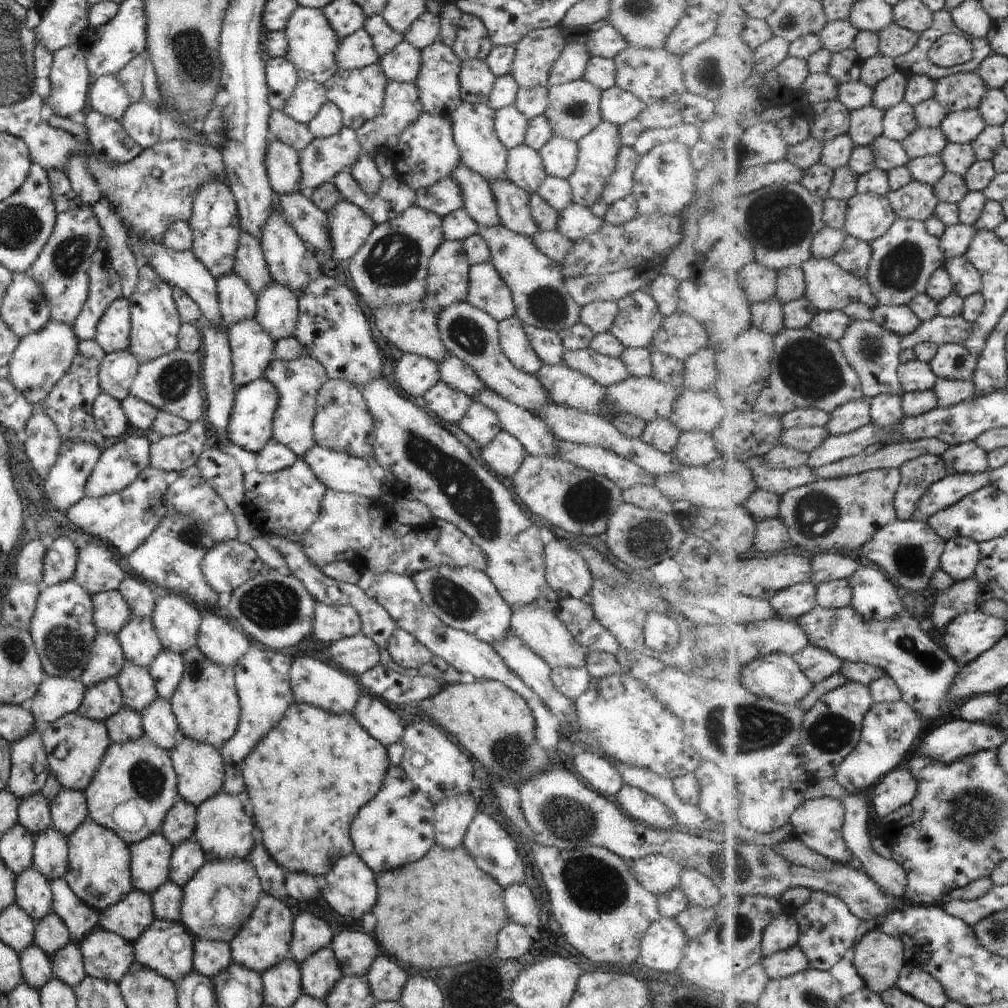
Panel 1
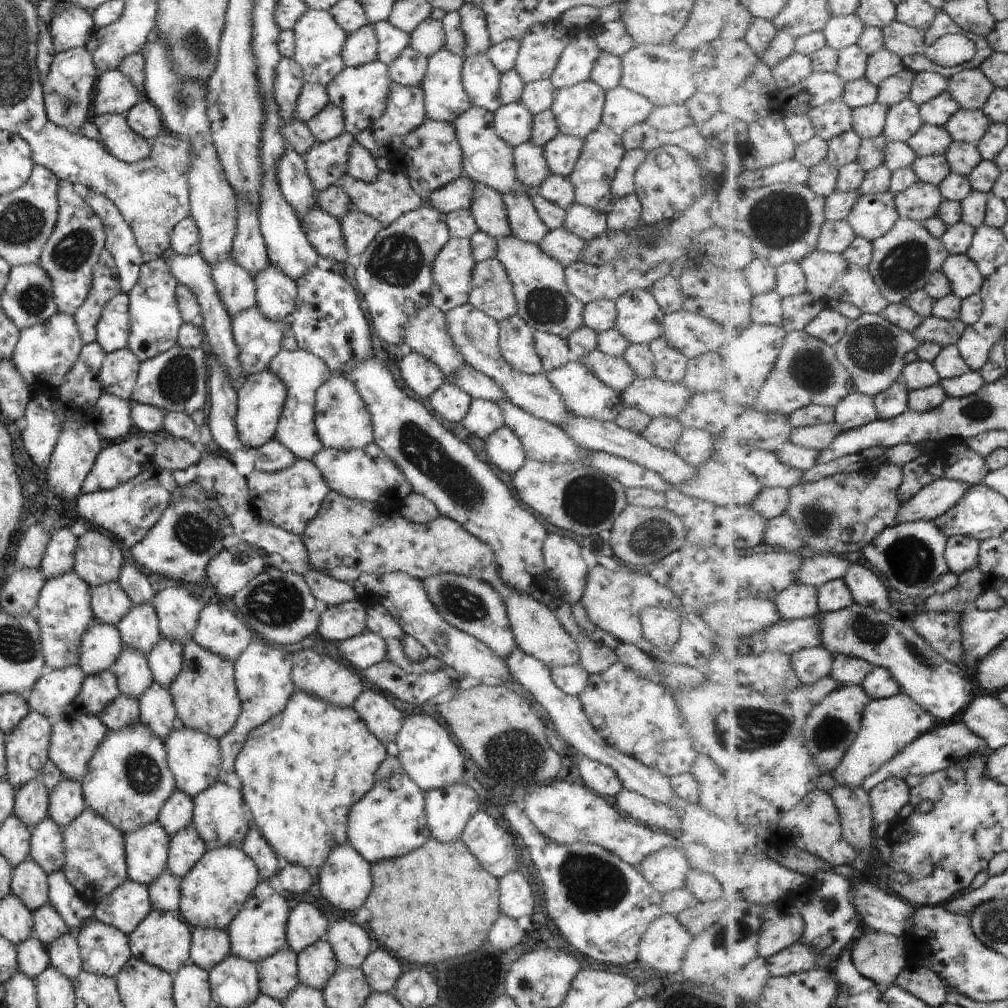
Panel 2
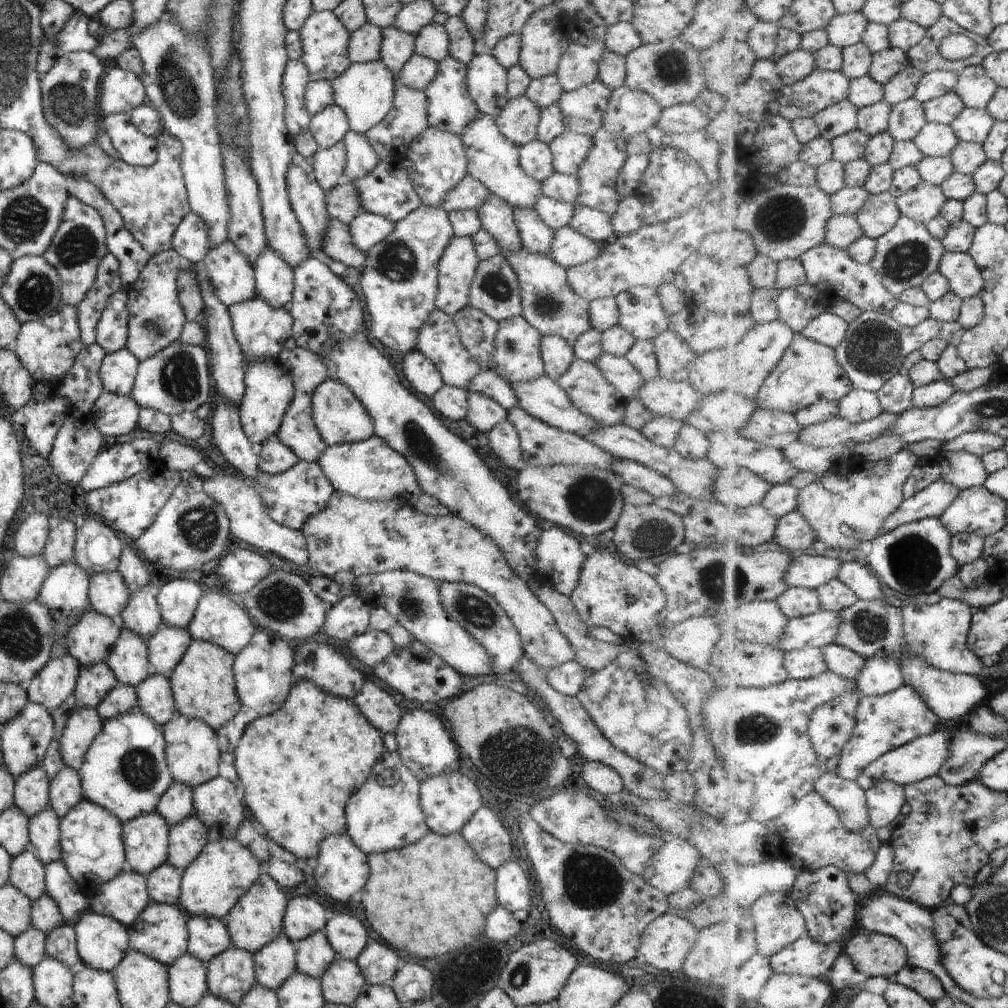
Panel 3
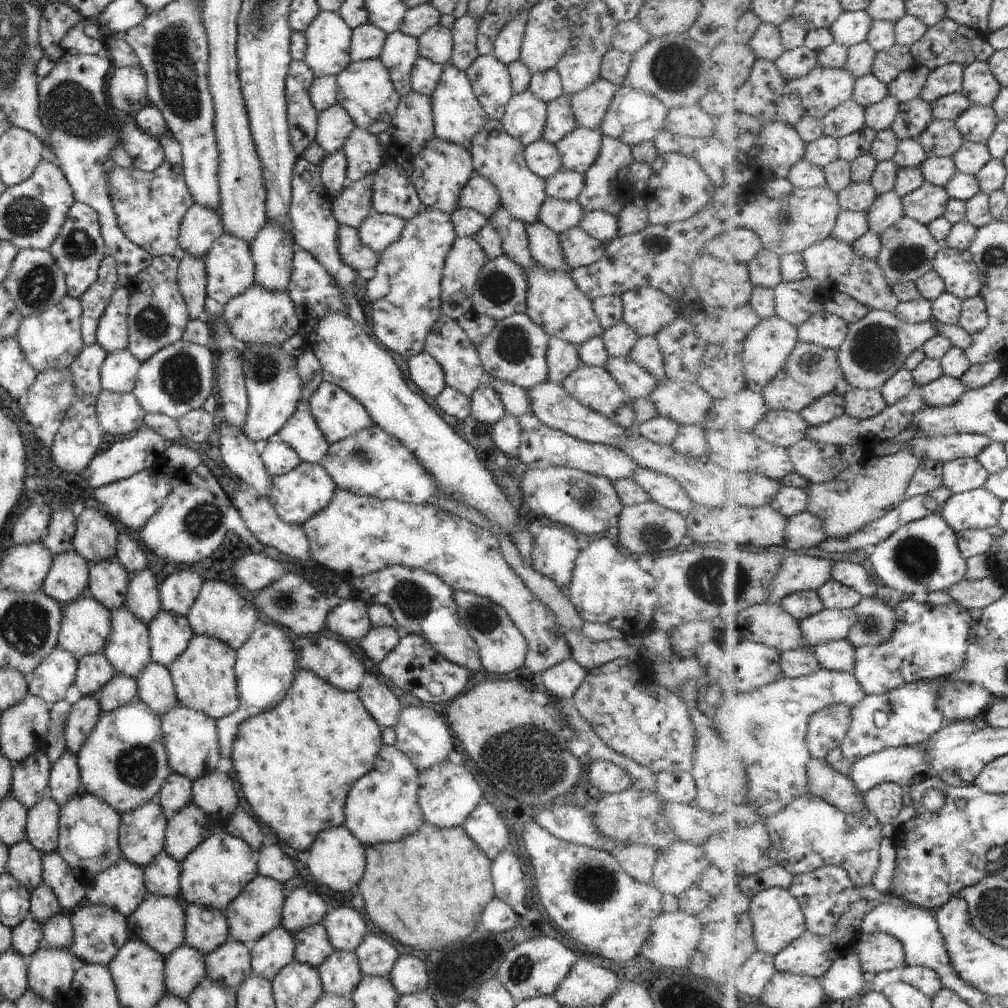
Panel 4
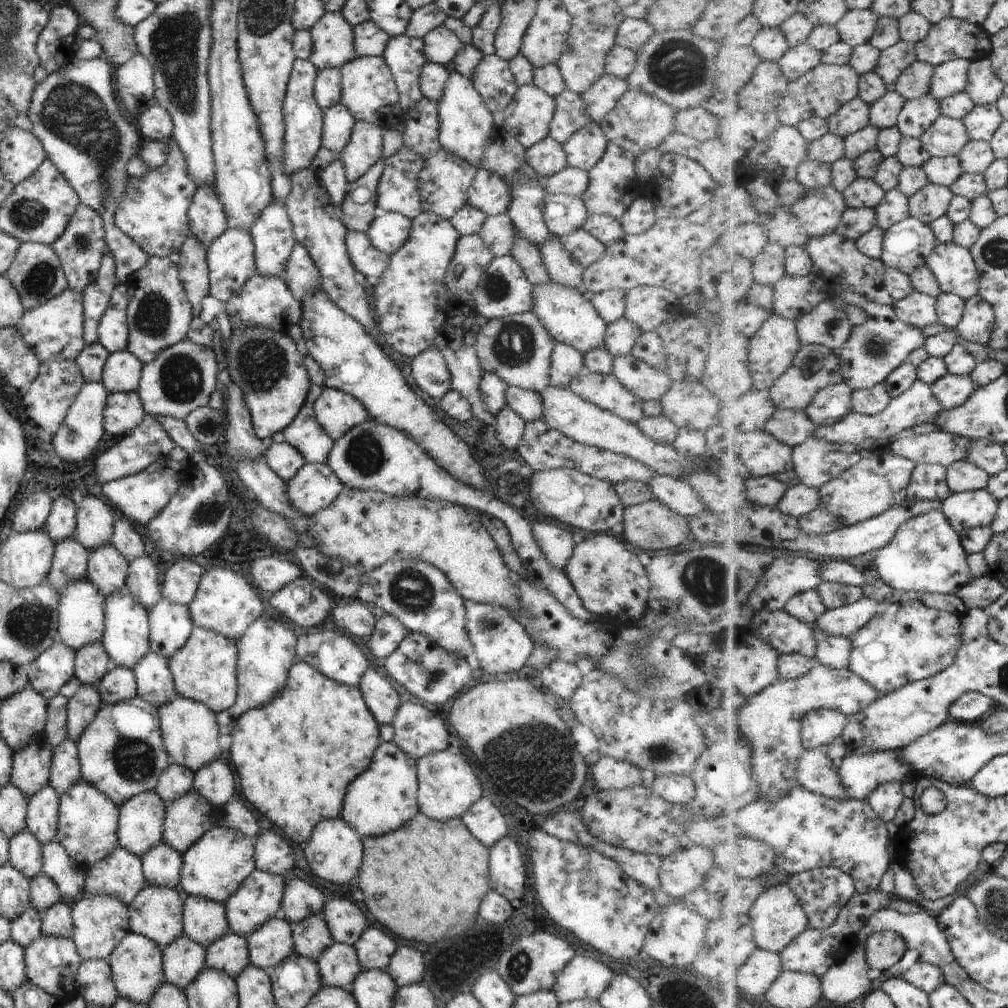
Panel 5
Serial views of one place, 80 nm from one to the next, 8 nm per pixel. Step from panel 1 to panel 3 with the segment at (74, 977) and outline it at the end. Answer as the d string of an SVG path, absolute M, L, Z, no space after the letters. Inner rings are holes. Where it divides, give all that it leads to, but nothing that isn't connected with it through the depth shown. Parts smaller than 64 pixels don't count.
M65 922L61 926L49 930L44 935L44 952L46 956L59 960L67 968L78 960L72 925Z

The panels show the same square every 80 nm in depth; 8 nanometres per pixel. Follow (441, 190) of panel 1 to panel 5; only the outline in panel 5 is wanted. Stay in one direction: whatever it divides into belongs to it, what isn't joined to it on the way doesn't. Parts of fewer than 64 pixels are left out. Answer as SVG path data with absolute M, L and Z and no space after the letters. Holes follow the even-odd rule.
M477 168L466 192L465 202L479 209L486 217L498 215L504 213L508 207L509 193L510 187L504 179Z

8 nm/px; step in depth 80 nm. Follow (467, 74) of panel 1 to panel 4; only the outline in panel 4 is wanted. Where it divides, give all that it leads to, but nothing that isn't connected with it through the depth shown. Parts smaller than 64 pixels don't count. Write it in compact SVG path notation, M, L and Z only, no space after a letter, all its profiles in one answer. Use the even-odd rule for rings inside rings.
M478 55L466 69L465 74L475 99L485 112L485 115L491 121L500 121L503 117L505 106L513 96L507 68L502 63L499 63L492 55Z

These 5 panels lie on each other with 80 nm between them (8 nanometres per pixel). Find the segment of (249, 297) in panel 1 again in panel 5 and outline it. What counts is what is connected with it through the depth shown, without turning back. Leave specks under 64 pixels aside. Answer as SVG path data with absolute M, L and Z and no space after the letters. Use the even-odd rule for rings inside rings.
M239 229L226 231L206 246L206 263L208 268L208 294L219 302L226 302L255 273L254 246L248 232Z

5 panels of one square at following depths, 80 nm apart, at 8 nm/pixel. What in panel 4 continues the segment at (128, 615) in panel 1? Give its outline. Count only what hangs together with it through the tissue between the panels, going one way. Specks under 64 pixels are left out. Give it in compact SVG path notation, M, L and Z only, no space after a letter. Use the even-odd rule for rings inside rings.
M118 560L99 561L88 567L88 592L97 604L108 611L124 604L128 574Z

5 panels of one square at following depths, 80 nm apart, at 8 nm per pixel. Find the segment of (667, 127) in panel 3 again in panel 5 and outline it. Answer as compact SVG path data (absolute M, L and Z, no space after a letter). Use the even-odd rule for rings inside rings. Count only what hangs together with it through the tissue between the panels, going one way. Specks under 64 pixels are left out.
M700 106L683 109L675 111L673 130L695 140L706 141L716 138L718 120Z

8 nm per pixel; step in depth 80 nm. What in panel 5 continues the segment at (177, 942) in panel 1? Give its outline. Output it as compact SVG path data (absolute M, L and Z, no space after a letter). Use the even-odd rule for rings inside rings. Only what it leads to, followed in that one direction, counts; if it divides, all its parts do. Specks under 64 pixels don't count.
M145 886L126 907L129 932L148 938L160 950L182 934L182 899L175 889Z

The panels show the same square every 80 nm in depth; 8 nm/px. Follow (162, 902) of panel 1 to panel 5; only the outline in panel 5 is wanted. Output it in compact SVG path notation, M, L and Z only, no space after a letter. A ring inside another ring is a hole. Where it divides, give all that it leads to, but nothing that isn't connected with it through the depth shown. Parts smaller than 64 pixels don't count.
M161 842L140 858L146 886L174 889L179 882L181 855Z

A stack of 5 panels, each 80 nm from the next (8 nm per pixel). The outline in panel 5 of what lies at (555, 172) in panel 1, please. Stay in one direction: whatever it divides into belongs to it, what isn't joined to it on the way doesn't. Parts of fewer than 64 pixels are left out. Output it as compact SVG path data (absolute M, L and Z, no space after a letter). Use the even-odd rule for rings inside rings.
M595 123L577 129L567 137L567 140L560 143L566 166L583 172L591 170L601 158L606 143L606 138Z

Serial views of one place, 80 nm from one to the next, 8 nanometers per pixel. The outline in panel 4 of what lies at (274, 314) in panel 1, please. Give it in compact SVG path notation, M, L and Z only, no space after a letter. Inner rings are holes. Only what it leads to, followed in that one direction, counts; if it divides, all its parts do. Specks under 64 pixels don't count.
M265 220L250 245L255 266L254 284L267 290L285 291L292 272L293 243L290 232L281 224Z

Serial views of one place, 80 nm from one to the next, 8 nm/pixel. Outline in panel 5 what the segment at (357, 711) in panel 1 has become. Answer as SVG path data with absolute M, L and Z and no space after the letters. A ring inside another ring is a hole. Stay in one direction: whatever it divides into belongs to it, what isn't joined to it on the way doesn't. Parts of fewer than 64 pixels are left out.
M368 668L361 675L356 687L375 722L379 725L390 725L397 707L401 704L393 686L379 672Z

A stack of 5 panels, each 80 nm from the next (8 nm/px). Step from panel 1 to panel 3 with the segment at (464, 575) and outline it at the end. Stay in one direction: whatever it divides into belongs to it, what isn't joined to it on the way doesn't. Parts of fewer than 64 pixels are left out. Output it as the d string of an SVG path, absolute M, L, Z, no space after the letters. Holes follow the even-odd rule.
M441 582L439 583L439 598L441 598L441 608L445 614L455 620L473 639L485 650L485 654L490 657L491 670L495 675L511 672L519 660L523 658L523 646L517 630L507 619L505 612L499 604L475 586L463 584L463 582Z

